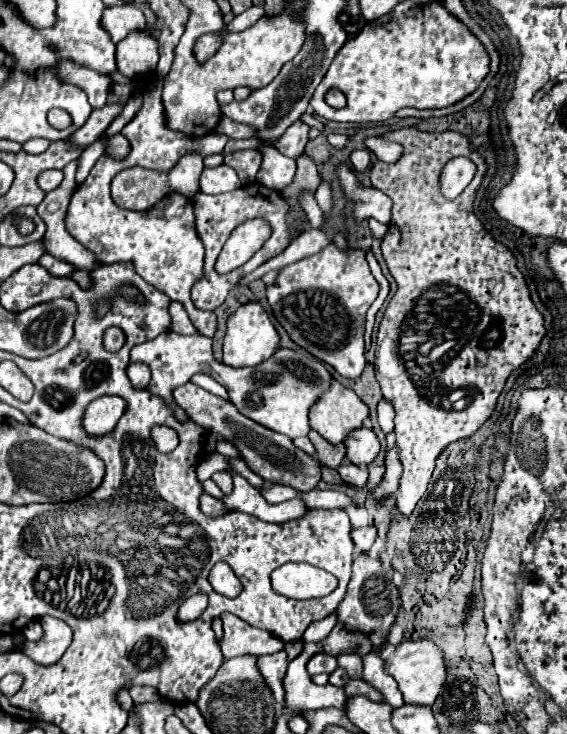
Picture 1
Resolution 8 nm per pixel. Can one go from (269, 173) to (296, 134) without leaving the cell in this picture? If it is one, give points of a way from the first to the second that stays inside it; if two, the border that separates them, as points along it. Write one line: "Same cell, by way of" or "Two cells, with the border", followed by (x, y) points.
Two cells, with the border (271, 144), (274, 148), (277, 148), (277, 151), (280, 151), (282, 154), (285, 154), (290, 158), (297, 159)

